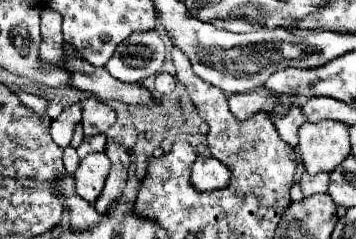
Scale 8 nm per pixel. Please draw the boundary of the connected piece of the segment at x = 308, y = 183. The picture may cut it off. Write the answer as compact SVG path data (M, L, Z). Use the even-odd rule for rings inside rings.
M317 173L317 175L303 175L301 177L301 189L303 195L315 195L315 193L327 193L327 185L329 185L329 173Z

